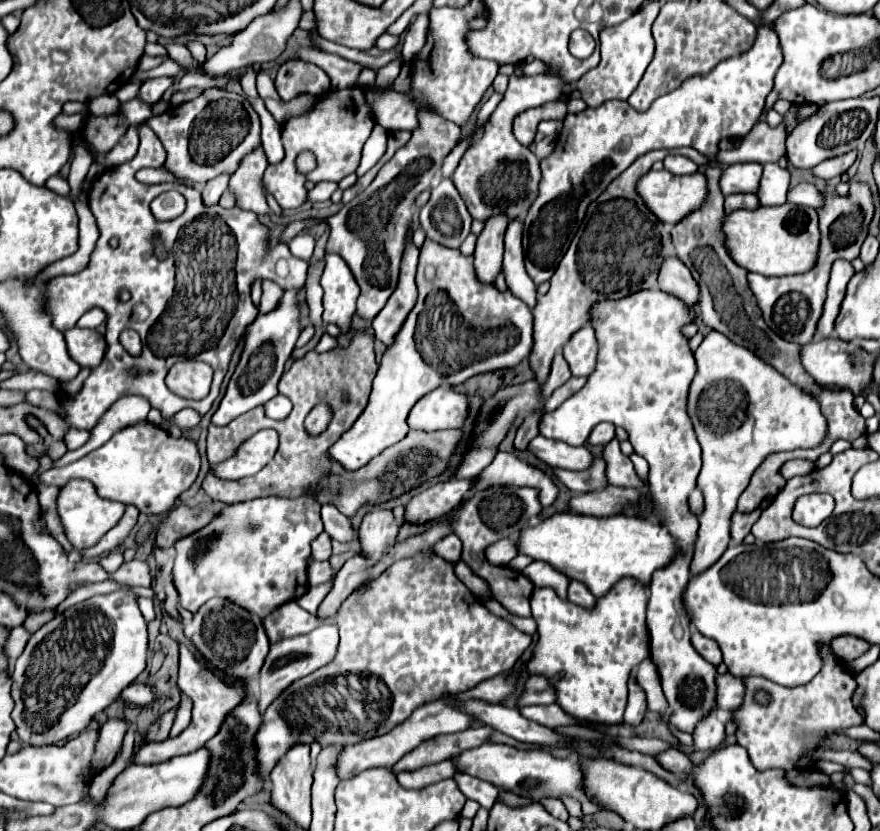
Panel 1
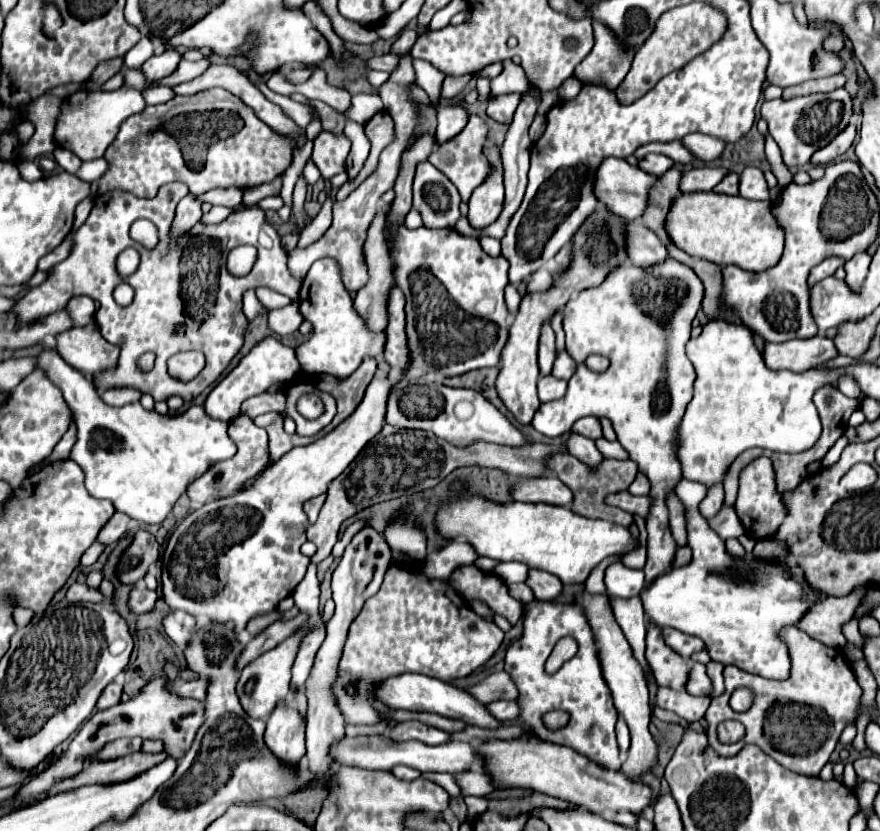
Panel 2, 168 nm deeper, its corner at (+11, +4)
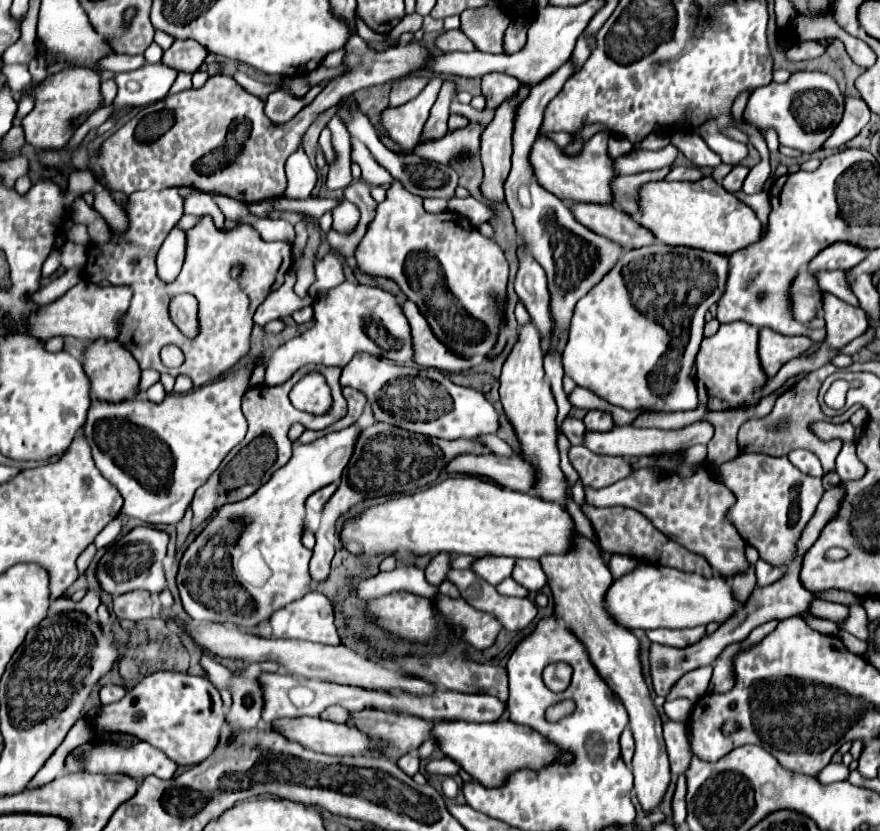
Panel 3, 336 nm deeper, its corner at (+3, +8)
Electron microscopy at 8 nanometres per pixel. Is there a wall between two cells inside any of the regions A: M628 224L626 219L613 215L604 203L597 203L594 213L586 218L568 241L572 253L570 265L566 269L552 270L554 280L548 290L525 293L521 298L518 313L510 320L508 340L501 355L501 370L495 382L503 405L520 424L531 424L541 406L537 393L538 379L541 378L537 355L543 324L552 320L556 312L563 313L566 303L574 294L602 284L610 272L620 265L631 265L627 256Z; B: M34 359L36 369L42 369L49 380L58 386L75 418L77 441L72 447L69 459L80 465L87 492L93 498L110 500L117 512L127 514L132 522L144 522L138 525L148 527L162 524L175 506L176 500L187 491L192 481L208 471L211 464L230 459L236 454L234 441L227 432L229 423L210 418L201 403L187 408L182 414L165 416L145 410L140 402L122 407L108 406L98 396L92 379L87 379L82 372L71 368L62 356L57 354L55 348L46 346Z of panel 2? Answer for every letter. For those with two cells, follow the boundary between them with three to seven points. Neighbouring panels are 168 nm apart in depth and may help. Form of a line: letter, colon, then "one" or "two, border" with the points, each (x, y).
A: one
B: one

